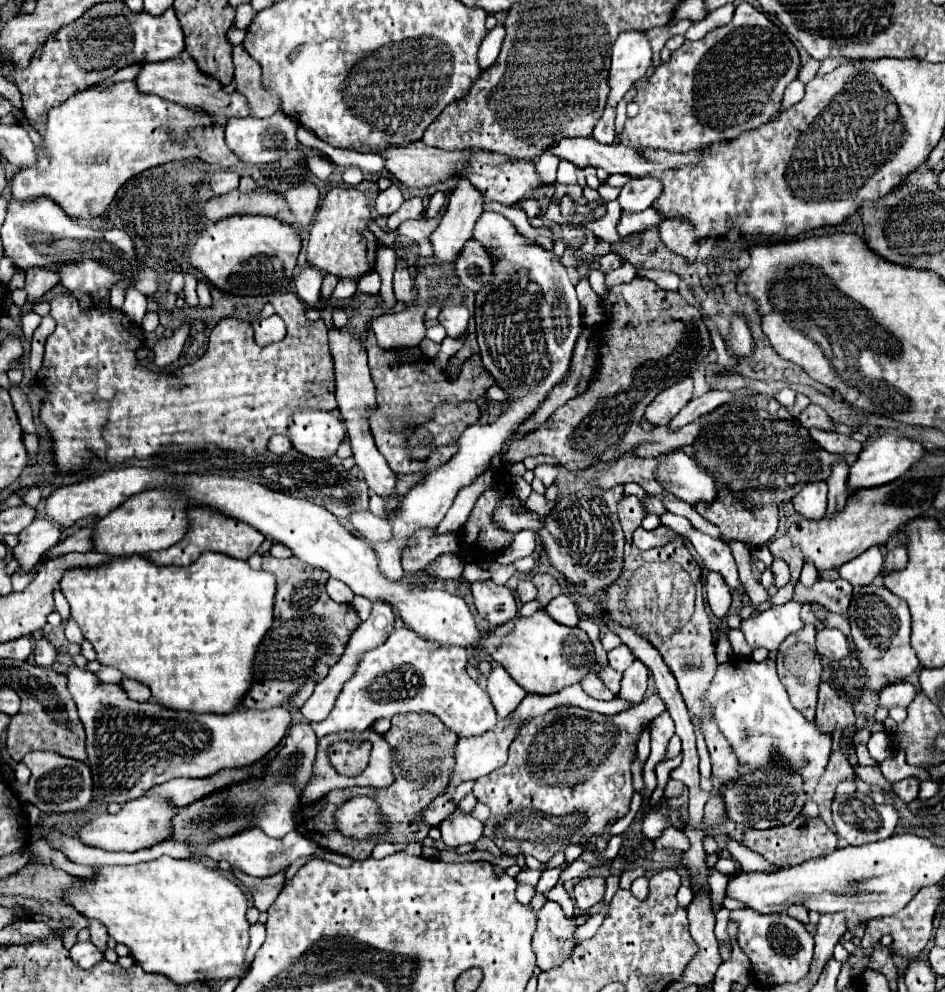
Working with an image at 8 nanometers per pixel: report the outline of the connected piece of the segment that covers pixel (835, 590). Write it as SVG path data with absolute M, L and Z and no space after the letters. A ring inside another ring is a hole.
M817 580L811 588L799 584L795 588L795 598L799 602L805 602L805 596L811 596L813 602L825 606L831 612L839 612L845 614L847 606L851 602L851 594L853 594L853 586L847 584L845 580Z

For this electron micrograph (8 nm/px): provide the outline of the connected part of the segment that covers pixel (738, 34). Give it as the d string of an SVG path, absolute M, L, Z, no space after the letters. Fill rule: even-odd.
M741 2L727 26L709 32L703 40L685 40L671 60L653 72L645 90L637 92L639 116L625 122L621 144L689 152L731 142L779 112L783 92L797 78L799 68L799 52L789 36L781 28L777 32L763 12Z

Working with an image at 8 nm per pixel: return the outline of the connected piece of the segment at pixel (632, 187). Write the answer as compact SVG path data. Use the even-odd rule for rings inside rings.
M633 178L623 186L619 202L625 212L641 212L653 206L657 194L661 194L661 182L657 178Z

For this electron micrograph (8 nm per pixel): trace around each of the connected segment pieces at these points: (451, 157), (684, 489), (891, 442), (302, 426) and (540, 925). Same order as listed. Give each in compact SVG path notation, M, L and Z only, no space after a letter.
M413 142L409 146L389 146L385 150L377 150L377 154L381 154L385 158L385 172L389 172L395 180L399 180L405 186L411 188L425 188L431 186L435 182L441 180L449 180L453 174L457 174L459 170L463 170L467 166L467 158L473 150L439 150L439 148L431 148L423 142Z
M681 448L661 458L657 464L657 482L689 504L699 500L713 502L717 496L713 478L705 474L705 470L699 468L695 460L689 458Z
M885 434L879 436L877 440L869 442L867 448L861 450L861 454L857 456L855 464L849 470L849 492L859 490L859 488L869 488L869 486L881 486L881 484L889 484L895 478L899 478L901 474L905 474L923 454L921 444L903 438L903 436L895 436L895 434Z
M303 408L289 418L293 448L309 458L331 458L345 436L345 424L337 414Z
M545 902L537 912L537 930L533 934L531 946L537 956L537 968L541 972L561 966L561 960L569 958L575 942L577 924L567 918L557 902Z

